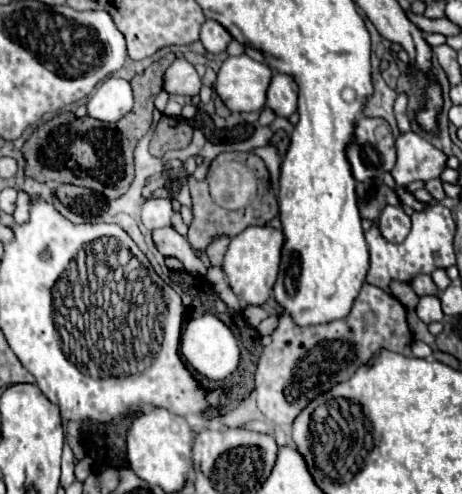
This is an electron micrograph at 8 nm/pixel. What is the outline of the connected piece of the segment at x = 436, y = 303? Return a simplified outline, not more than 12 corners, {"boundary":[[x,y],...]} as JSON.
{"boundary":[[420,297],[416,315],[424,323],[442,321],[440,299]]}

